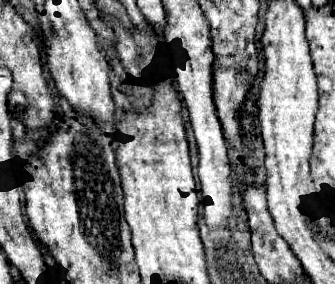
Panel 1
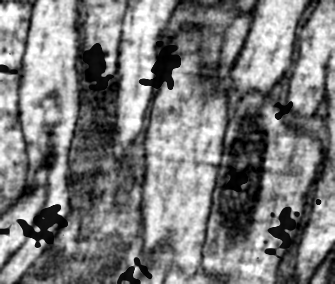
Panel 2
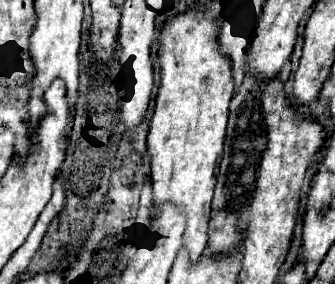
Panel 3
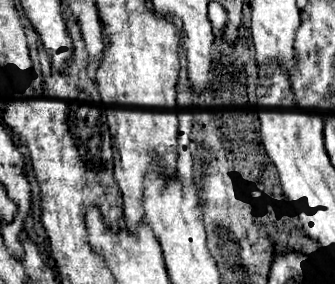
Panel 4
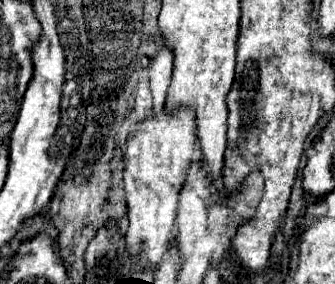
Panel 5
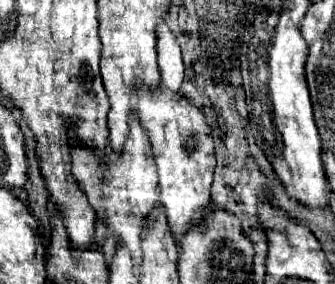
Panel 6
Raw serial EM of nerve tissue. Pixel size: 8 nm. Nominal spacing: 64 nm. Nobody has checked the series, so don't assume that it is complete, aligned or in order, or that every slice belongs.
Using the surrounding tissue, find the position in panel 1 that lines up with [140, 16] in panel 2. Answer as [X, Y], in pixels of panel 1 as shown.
[194, 16]

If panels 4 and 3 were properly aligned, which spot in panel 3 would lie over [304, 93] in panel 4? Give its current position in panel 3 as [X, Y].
[31, 77]

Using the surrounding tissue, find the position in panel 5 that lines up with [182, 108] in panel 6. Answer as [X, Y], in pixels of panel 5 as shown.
[152, 108]

